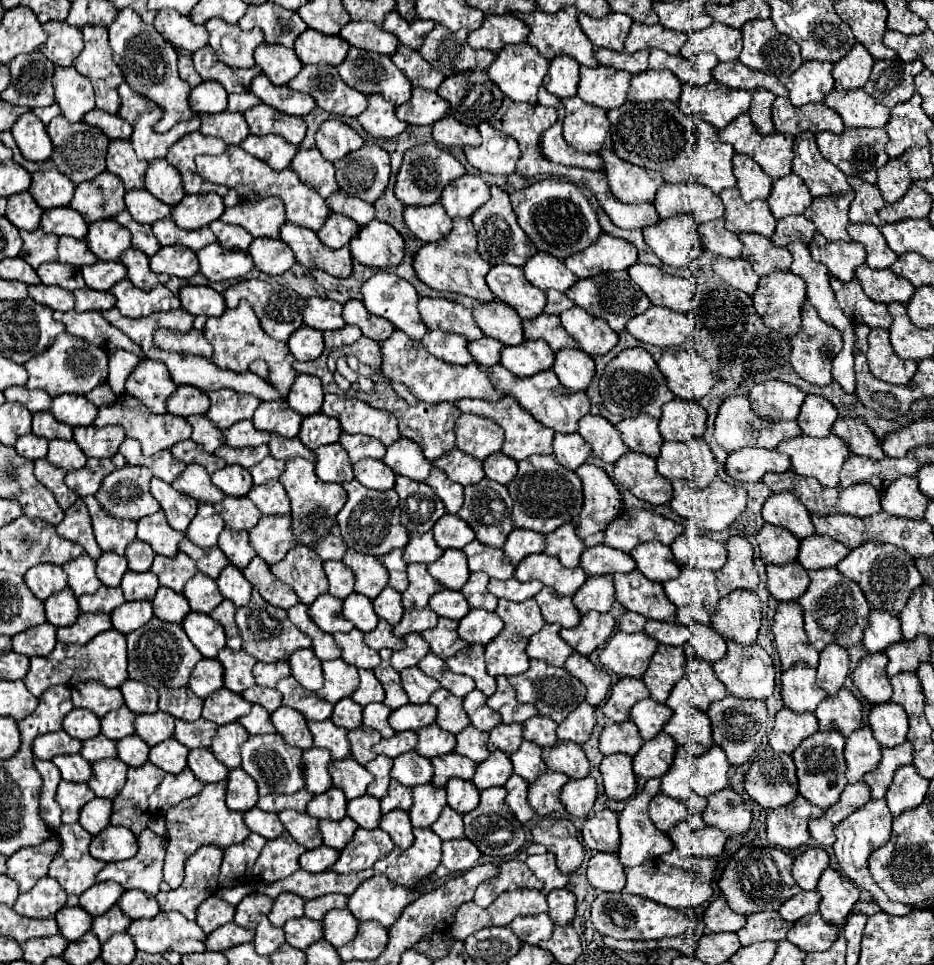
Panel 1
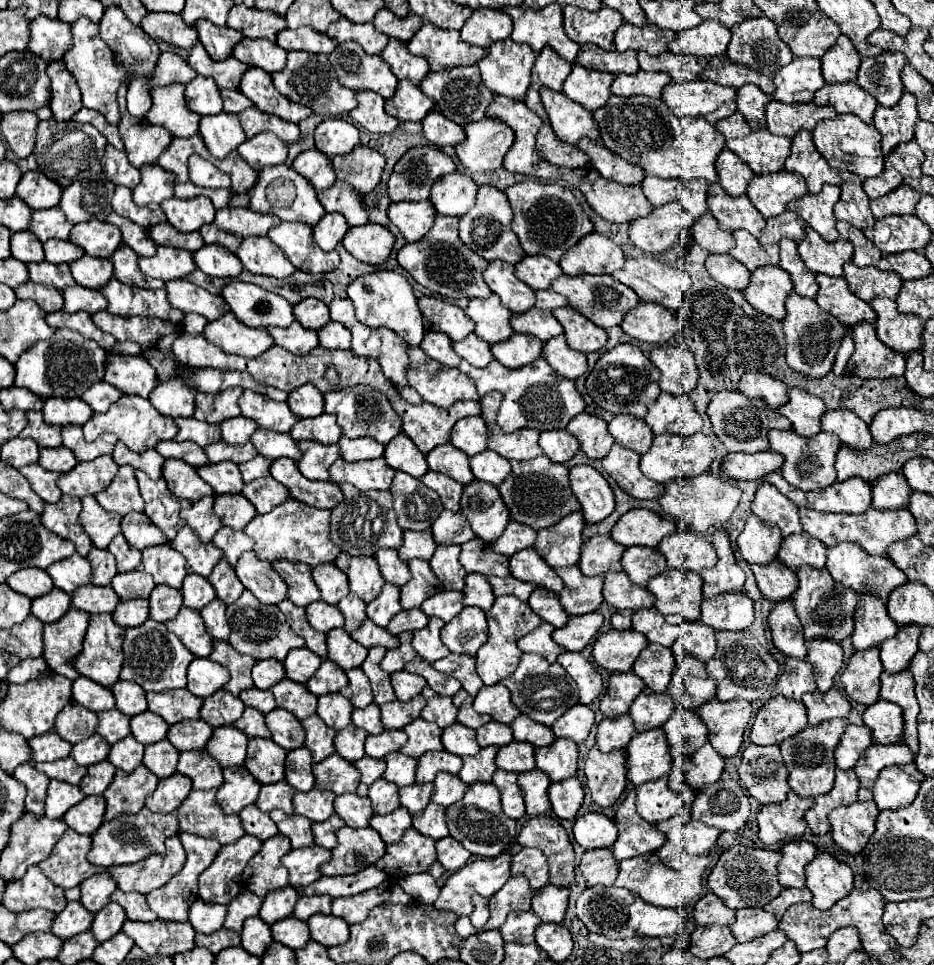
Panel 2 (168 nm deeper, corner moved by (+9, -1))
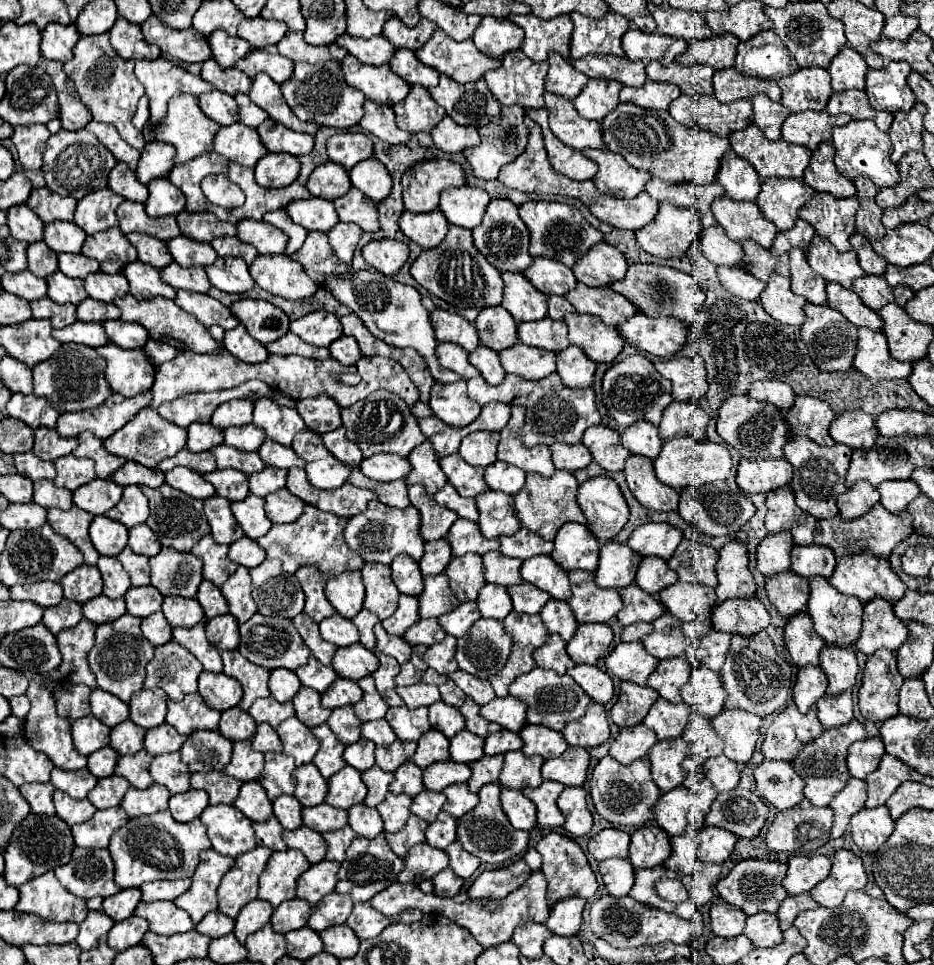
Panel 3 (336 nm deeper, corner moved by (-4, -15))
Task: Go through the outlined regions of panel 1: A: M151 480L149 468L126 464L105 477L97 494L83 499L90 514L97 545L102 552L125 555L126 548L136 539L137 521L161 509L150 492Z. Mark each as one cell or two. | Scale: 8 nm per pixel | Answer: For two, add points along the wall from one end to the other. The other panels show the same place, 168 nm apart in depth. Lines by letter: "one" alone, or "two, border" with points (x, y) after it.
A: two, border (94, 495), (98, 503), (110, 515), (136, 521)

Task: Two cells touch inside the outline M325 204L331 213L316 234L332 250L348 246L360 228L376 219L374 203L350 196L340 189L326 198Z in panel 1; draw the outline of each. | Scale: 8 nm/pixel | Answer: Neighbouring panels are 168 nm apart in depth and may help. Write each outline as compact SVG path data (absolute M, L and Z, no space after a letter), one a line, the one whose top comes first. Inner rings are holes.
M338 189L338 192L325 199L331 212L343 214L356 222L360 228L367 226L376 219L374 203L361 200L358 196L350 196Z
M331 212L316 234L325 243L325 246L338 250L338 248L348 246L349 241L357 235L359 230L359 225L352 219L343 214Z

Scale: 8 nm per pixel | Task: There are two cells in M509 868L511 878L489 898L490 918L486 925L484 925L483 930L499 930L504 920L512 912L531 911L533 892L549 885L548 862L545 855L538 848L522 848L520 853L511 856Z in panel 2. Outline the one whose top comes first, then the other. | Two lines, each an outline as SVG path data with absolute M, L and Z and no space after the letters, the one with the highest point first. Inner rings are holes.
M522 848L520 853L511 856L509 868L511 877L526 877L533 892L549 885L548 862L538 848Z
M523 876L511 877L489 898L489 916L483 930L499 930L512 912L531 911L533 889Z

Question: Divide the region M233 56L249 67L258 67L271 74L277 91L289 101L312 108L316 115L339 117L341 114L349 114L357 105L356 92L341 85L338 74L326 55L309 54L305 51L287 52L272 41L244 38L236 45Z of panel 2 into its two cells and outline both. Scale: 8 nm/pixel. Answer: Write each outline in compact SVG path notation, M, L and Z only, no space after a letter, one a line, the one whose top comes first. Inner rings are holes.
M244 38L236 45L233 56L245 65L258 67L268 74L277 73L287 64L287 51L264 39Z
M305 51L287 52L287 64L284 69L271 76L277 91L289 101L312 108L316 115L339 117L341 114L349 114L357 105L356 92L341 85L338 74L326 55L309 54Z

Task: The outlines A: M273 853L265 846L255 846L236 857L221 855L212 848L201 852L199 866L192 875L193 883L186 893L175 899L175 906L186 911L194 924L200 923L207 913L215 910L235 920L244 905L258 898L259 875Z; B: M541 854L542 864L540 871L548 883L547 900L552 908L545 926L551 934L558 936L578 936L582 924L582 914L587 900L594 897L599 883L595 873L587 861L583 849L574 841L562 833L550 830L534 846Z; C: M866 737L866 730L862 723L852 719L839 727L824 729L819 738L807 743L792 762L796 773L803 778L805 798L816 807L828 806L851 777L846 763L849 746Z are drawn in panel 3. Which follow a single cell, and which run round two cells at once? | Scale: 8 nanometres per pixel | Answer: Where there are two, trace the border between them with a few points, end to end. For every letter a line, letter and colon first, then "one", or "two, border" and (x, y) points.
A: two, border (234, 857), (234, 862), (222, 876), (217, 887), (218, 909)
B: two, border (586, 900), (581, 896), (569, 896), (558, 900), (552, 906)
C: one

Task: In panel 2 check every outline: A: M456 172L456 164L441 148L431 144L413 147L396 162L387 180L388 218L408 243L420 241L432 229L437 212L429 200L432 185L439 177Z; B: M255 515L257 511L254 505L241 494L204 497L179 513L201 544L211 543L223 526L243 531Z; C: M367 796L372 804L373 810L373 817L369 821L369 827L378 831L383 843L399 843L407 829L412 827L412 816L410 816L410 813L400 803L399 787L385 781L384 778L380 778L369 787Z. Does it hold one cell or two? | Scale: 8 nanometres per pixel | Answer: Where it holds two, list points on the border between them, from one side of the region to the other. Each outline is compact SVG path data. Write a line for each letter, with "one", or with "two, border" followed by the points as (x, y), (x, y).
A: two, border (428, 200), (409, 201), (390, 202)
B: two, border (215, 496), (213, 498), (212, 510), (219, 518), (222, 526)
C: two, border (400, 807), (386, 814), (373, 814)

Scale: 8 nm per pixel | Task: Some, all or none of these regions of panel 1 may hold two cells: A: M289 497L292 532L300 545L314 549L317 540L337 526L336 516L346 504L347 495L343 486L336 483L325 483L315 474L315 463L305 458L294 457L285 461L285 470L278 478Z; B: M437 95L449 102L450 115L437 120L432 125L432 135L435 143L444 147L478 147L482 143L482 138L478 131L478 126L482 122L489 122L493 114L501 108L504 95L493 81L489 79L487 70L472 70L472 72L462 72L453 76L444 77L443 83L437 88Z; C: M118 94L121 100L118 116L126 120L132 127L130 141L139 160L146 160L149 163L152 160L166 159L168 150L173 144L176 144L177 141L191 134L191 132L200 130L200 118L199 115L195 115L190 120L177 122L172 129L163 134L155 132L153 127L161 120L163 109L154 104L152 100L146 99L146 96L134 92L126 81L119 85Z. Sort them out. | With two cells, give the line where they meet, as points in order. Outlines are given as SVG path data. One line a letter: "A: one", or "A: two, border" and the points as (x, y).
A: one
B: two, border (449, 115), (452, 115), (461, 123), (477, 127)
C: one

